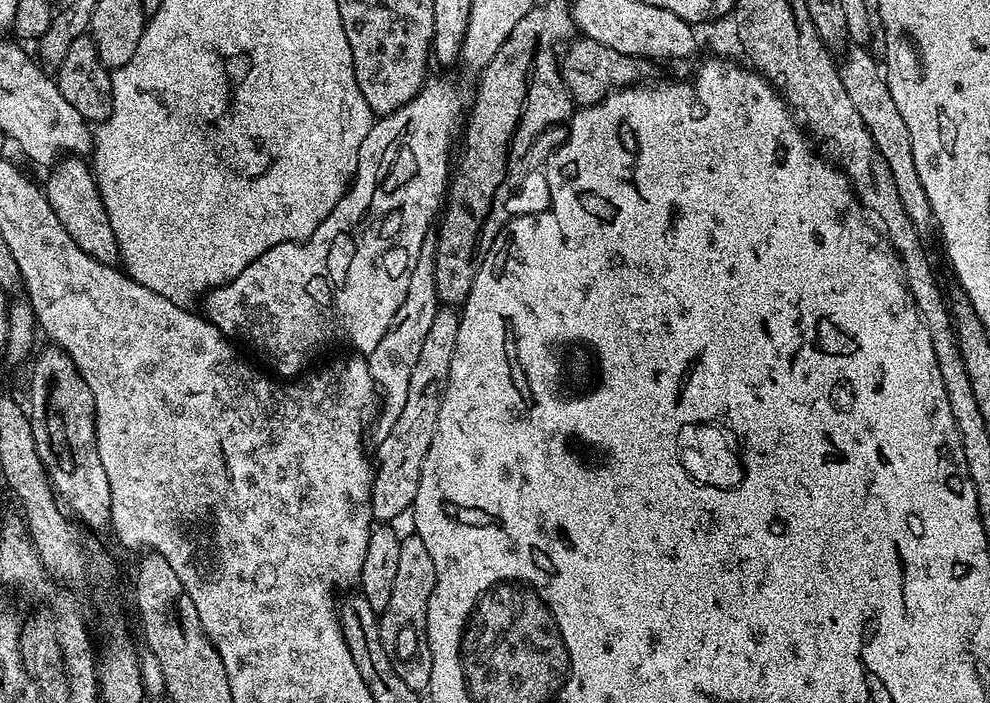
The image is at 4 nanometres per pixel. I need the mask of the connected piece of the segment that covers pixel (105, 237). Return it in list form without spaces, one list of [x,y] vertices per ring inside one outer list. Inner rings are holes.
[[[68,154],[56,160],[48,181],[43,181],[44,197],[50,202],[54,214],[58,214],[58,222],[98,262],[113,266],[121,263],[120,243],[114,238],[114,230],[110,226],[110,218],[104,209],[100,191],[96,185],[95,171],[90,167],[87,159],[76,154]]]

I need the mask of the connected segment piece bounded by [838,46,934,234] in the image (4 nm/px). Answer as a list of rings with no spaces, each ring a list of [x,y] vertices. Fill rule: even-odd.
[[[852,46],[840,60],[838,69],[842,86],[846,86],[846,94],[850,94],[850,102],[854,102],[854,110],[862,117],[870,138],[874,138],[874,146],[882,154],[886,166],[890,166],[890,174],[894,178],[894,186],[898,186],[898,198],[902,198],[902,210],[914,222],[921,234],[933,231],[934,221],[930,198],[926,198],[926,190],[922,190],[922,178],[918,178],[918,170],[914,170],[914,150],[910,146],[910,130],[906,130],[906,122],[902,122],[902,114],[898,114],[898,106],[890,94],[890,86],[882,71],[881,65],[867,52],[864,46]]]

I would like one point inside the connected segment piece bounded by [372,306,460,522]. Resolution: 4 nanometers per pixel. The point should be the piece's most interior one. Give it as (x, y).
(398, 463)

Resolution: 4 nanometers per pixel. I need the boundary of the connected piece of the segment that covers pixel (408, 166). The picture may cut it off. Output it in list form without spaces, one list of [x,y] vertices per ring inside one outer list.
[[[435,74],[429,75],[425,79],[424,85],[421,86],[420,92],[413,100],[406,102],[398,110],[381,115],[373,123],[370,134],[366,134],[366,138],[358,150],[358,170],[355,178],[352,179],[348,191],[345,192],[342,199],[338,202],[338,206],[334,206],[334,210],[322,221],[318,226],[318,230],[314,230],[314,234],[310,234],[308,239],[303,242],[287,240],[284,244],[279,244],[270,250],[266,250],[261,256],[254,258],[254,262],[250,262],[250,266],[246,266],[246,270],[242,270],[242,274],[232,277],[230,283],[223,284],[221,288],[213,287],[212,291],[203,297],[203,300],[205,300],[202,312],[206,319],[219,332],[228,334],[231,333],[230,330],[233,328],[242,339],[249,340],[254,347],[265,348],[268,351],[269,358],[276,363],[277,370],[281,372],[277,373],[284,378],[299,377],[306,368],[304,356],[318,351],[323,344],[334,343],[335,340],[345,340],[352,347],[349,349],[355,350],[360,354],[372,352],[374,346],[378,346],[382,334],[386,334],[386,330],[390,326],[390,318],[394,318],[394,310],[398,310],[398,306],[402,306],[402,298],[406,298],[406,286],[410,286],[410,274],[414,274],[414,266],[422,254],[424,241],[429,239],[430,229],[441,211],[442,201],[445,199],[450,179],[448,150],[452,146],[452,131],[456,128],[456,119],[459,116],[459,90],[446,77],[435,76]]]

